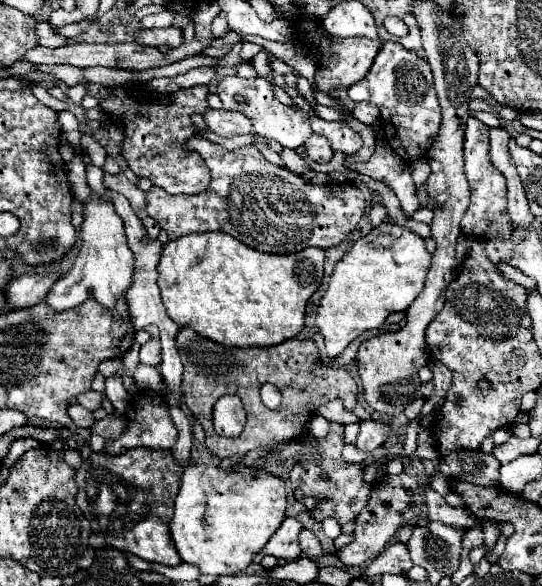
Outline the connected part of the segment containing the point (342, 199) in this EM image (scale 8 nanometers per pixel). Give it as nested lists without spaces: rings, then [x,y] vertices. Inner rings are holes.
[[[197,135],[189,139],[189,147],[197,147],[197,153],[211,169],[211,181],[215,185],[189,197],[173,197],[157,187],[145,195],[149,217],[167,231],[169,239],[179,239],[187,233],[223,231],[261,253],[287,255],[307,247],[329,249],[339,245],[365,213],[367,201],[355,183],[305,183],[293,171],[271,165],[253,145],[227,151]]]

